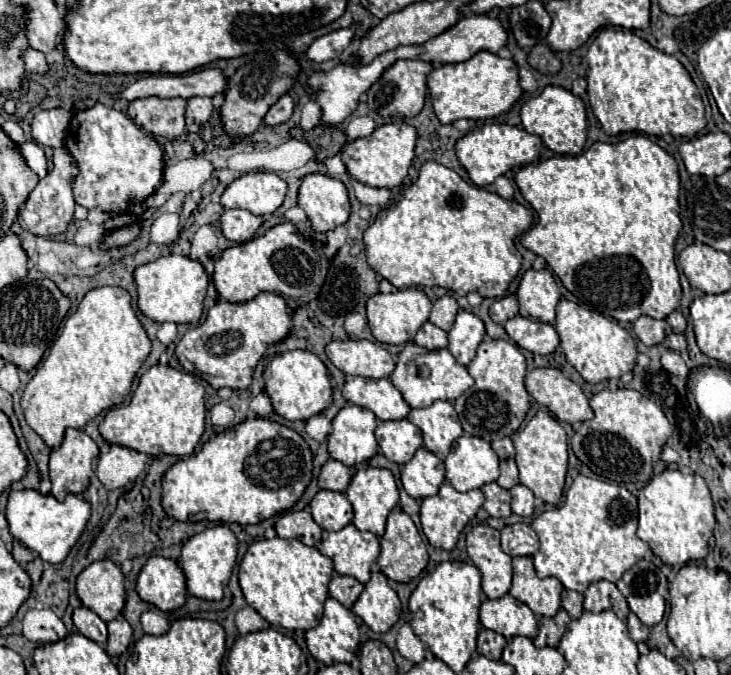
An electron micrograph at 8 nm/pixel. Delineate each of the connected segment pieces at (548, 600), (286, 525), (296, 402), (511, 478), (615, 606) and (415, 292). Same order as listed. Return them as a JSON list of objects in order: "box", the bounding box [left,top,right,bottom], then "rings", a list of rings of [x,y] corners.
[{"box":[510,558,564,616],"rings":[[[512,558],[514,580],[510,594],[528,604],[536,616],[554,616],[560,608],[564,586],[558,578],[538,578],[532,566],[532,558]]]},{"box":[274,510,322,546],"rings":[[[306,510],[284,512],[274,528],[280,538],[294,538],[306,546],[316,546],[322,540],[322,528]]]},{"box":[264,350,332,420],"rings":[[[292,350],[278,354],[264,370],[264,382],[264,392],[270,396],[276,414],[286,420],[308,420],[310,416],[324,412],[332,404],[332,386],[328,370],[322,360],[312,352]]]},{"box":[496,458,518,490],"rings":[[[512,458],[500,462],[500,478],[496,480],[496,484],[506,490],[510,490],[514,484],[518,484],[518,468]]]},{"box":[584,580,630,620],"rings":[[[608,580],[592,582],[588,590],[584,592],[584,610],[588,612],[602,612],[602,610],[614,610],[620,620],[626,620],[630,614],[626,598],[620,594],[616,584]]]},{"box":[366,288,430,344],"rings":[[[404,288],[396,290],[392,294],[374,294],[366,302],[368,310],[368,324],[374,334],[374,338],[382,344],[406,344],[414,338],[414,332],[428,320],[430,316],[430,300],[428,296],[418,288]]]}]

